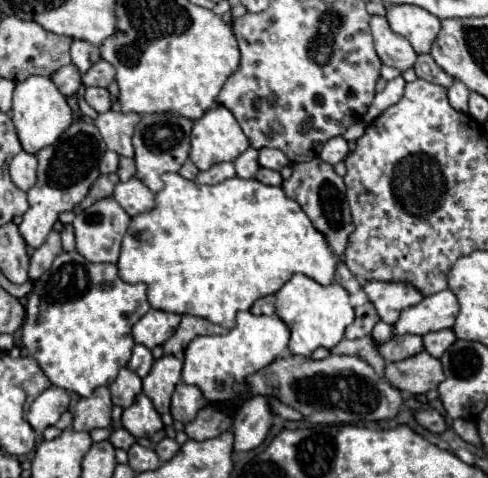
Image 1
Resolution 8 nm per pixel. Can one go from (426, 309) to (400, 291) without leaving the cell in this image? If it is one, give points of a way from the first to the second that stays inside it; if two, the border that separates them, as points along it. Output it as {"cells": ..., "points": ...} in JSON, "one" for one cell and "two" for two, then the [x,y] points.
{"cells":"two","points":[[392,325],[397,322],[399,314],[405,308],[419,304],[424,296]]}

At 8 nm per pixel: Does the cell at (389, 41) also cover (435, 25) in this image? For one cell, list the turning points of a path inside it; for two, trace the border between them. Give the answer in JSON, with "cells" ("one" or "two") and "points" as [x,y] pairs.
{"cells":"two","points":[[384,16],[387,22],[389,22],[391,30],[395,34],[400,34],[403,38],[409,40],[413,50],[418,55]]}

